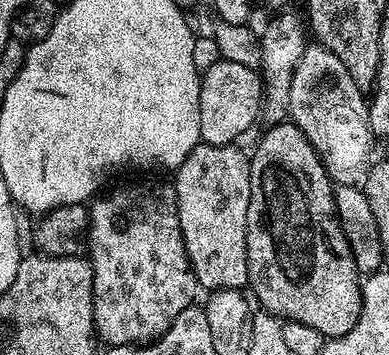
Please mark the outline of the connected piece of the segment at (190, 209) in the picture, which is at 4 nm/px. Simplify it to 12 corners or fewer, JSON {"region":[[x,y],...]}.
{"region":[[198,143],[176,168],[206,292],[249,287],[250,156]]}

